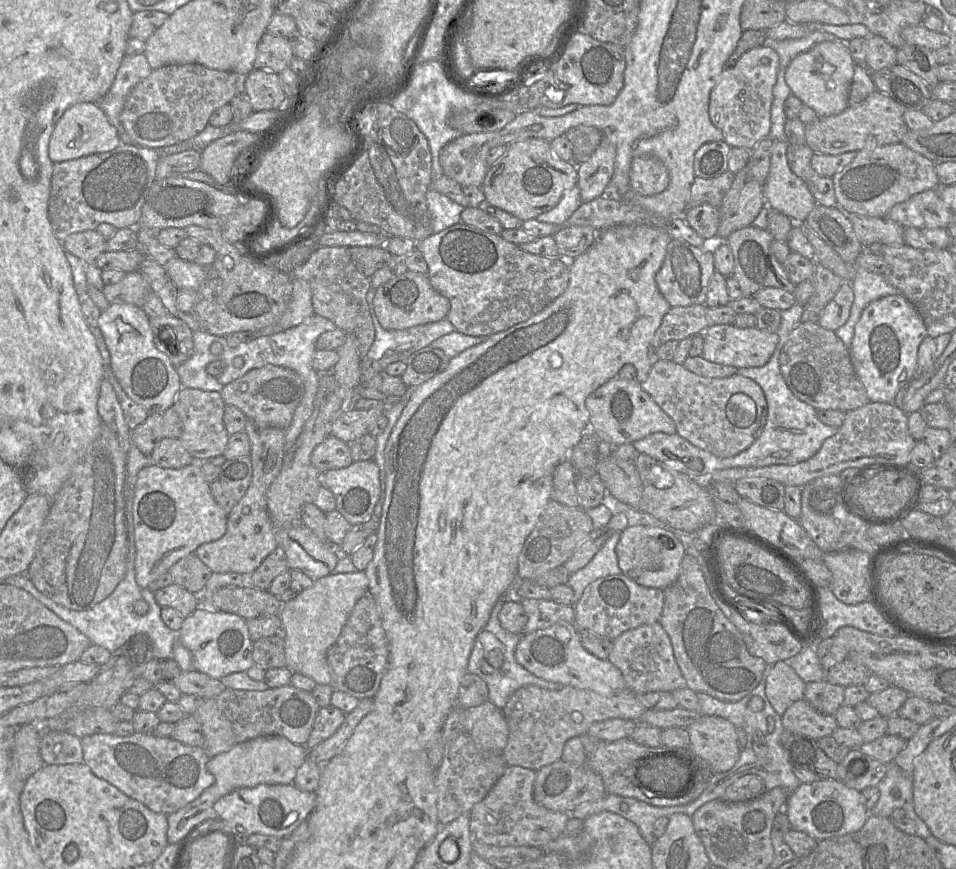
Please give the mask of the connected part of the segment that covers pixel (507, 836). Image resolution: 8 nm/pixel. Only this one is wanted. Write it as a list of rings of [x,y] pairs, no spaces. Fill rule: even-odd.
[[[507,766],[487,796],[470,812],[472,837],[495,846],[541,848],[563,835],[570,814],[549,810],[535,802],[533,797],[535,778],[535,770],[521,766]]]

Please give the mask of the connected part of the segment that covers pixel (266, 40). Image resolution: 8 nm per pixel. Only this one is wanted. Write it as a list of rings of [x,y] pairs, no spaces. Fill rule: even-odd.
[[[266,32],[257,47],[254,69],[269,70],[279,74],[284,69],[289,68],[294,57],[287,38]]]

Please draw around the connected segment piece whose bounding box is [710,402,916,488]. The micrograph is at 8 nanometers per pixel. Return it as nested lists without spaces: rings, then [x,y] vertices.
[[[869,402],[858,409],[847,411],[837,433],[828,438],[812,458],[804,462],[793,466],[725,468],[714,471],[710,476],[712,481],[732,485],[742,478],[764,477],[778,481],[785,486],[802,488],[817,478],[841,474],[848,468],[887,467],[908,470],[910,454],[915,442],[909,433],[907,413],[894,403]]]

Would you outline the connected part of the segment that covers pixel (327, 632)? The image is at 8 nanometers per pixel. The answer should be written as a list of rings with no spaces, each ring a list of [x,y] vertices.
[[[365,571],[330,573],[282,605],[279,616],[282,627],[286,630],[284,640],[286,667],[293,674],[308,676],[317,684],[331,684],[327,652],[340,636],[356,603],[368,589],[369,580]]]

